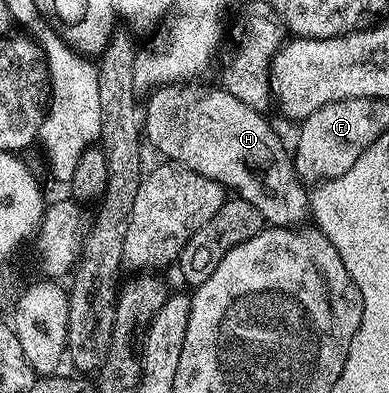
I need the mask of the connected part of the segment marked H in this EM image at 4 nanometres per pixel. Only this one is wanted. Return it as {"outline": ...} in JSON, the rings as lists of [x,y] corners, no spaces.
{"outline":[[[164,85],[148,97],[144,115],[146,141],[150,141],[164,155],[164,159],[184,165],[202,177],[217,181],[230,191],[237,190],[236,195],[255,206],[270,227],[294,227],[302,223],[310,209],[310,195],[295,168],[294,157],[288,145],[286,148],[267,120],[268,117],[245,105],[245,102],[238,101],[224,88],[195,92],[187,87],[189,86]]]}

